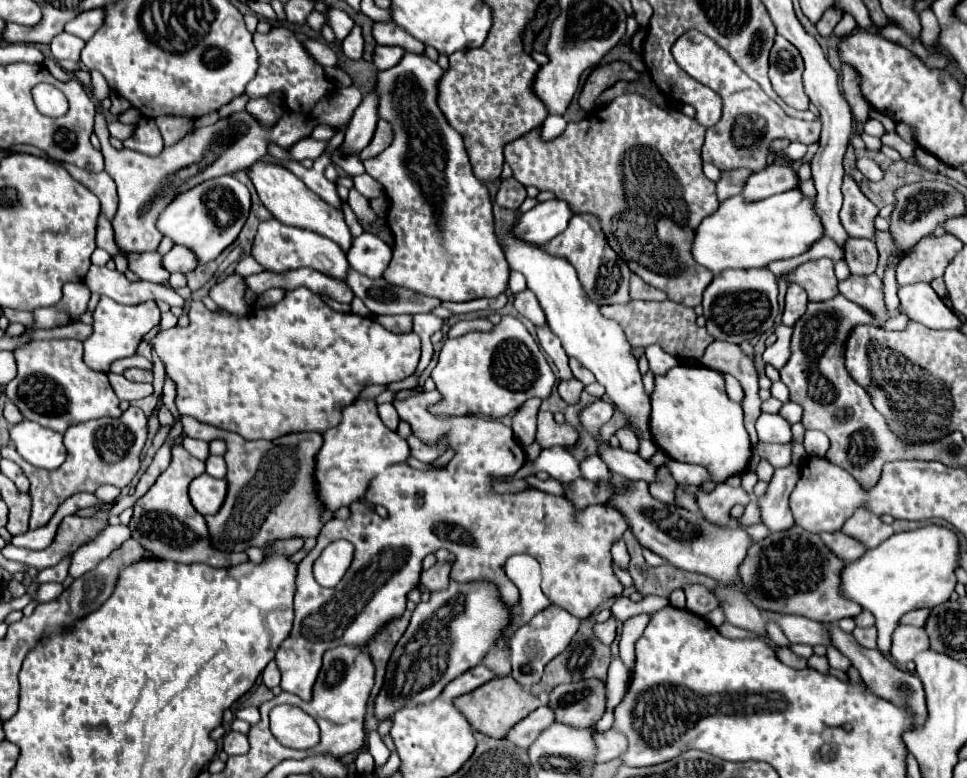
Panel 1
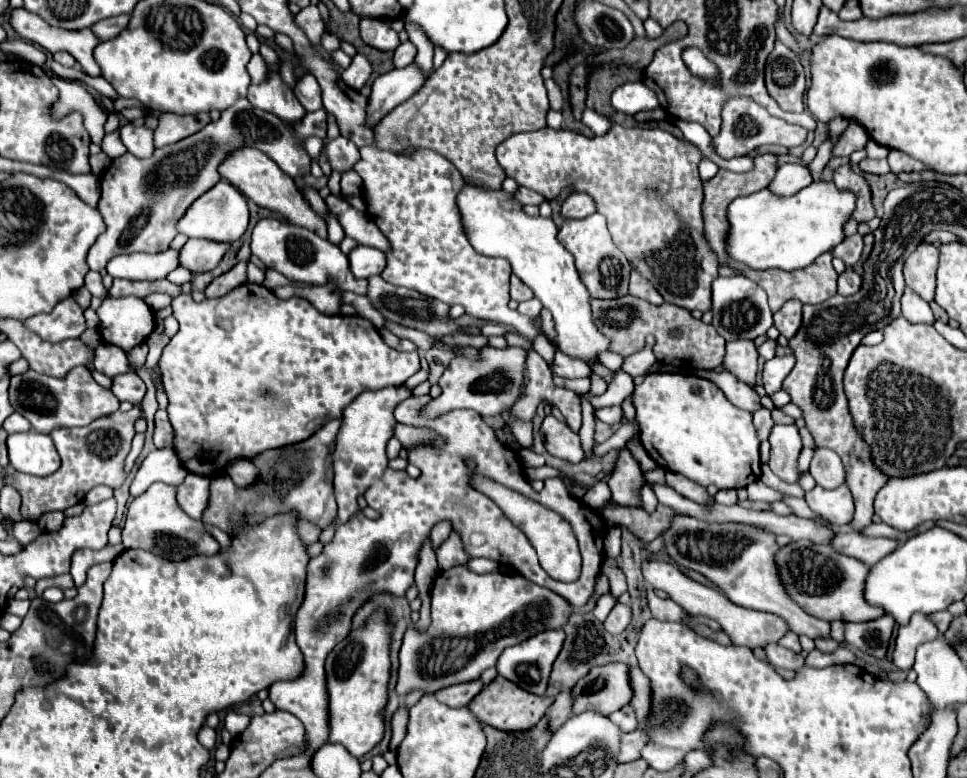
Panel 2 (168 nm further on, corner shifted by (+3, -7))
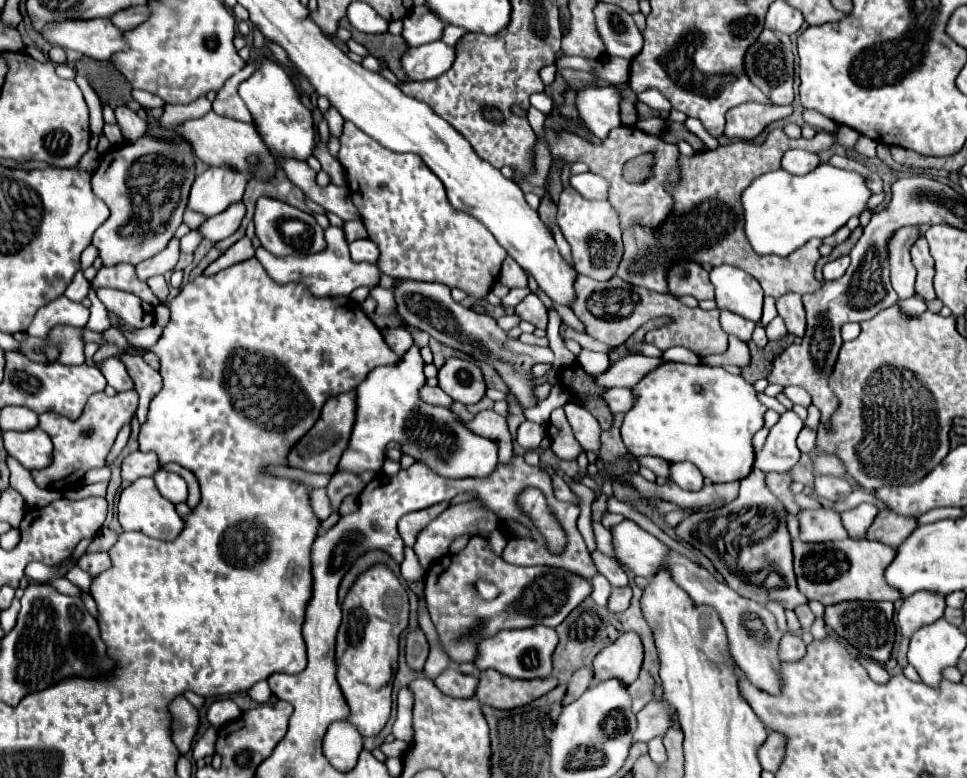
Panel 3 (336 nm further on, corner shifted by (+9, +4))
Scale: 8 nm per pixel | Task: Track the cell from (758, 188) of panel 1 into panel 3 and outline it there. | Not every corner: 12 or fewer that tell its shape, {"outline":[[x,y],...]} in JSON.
{"outline":[[802,149],[786,151],[782,169],[792,175],[806,175],[816,169],[816,153]]}

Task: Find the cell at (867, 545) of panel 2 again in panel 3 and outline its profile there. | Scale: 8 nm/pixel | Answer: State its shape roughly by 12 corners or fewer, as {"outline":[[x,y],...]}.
{"outline":[[880,511],[868,541],[898,547],[916,529],[916,519]]}

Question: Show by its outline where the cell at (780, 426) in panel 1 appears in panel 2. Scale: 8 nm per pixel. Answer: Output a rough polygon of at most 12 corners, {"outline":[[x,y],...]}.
{"outline":[[796,424],[770,434],[770,470],[798,482],[802,440]]}

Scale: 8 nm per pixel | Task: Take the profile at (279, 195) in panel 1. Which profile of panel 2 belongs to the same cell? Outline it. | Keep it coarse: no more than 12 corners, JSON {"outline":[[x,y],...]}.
{"outline":[[256,148],[218,172],[248,200],[328,236],[290,176]]}

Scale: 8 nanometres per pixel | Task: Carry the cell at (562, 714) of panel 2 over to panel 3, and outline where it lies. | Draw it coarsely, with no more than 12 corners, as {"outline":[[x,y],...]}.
{"outline":[[578,669],[568,681],[562,705],[576,699],[590,687],[592,669]]}

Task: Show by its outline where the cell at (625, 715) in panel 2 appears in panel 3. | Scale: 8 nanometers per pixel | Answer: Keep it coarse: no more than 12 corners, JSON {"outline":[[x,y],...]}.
{"outline":[[646,671],[628,687],[634,713],[652,701],[654,679]]}

